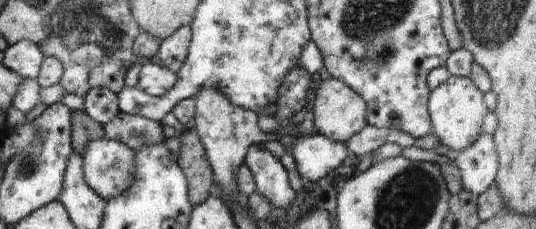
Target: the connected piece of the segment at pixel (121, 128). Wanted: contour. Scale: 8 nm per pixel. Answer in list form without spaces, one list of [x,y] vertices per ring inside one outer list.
[[[121,111],[111,122],[104,124],[104,132],[108,139],[123,143],[135,153],[165,140],[161,123]]]

